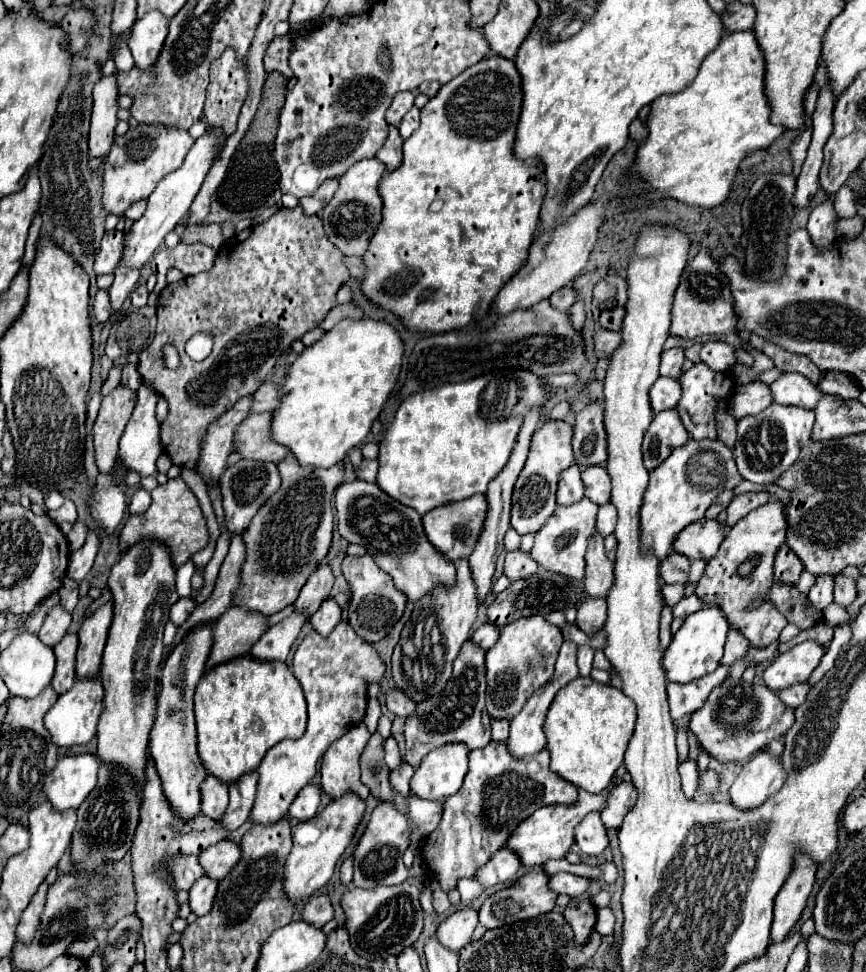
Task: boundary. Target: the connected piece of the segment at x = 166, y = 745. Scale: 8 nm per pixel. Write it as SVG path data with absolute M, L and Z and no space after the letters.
M215 622L193 626L185 634L185 638L169 650L169 656L165 658L163 670L161 670L161 694L157 700L157 720L151 730L149 752L151 752L153 764L161 778L165 798L169 798L169 806L173 806L175 816L183 822L191 822L201 814L199 786L209 776L197 752L193 694L199 678L205 672L209 652L213 648L213 628L215 628Z

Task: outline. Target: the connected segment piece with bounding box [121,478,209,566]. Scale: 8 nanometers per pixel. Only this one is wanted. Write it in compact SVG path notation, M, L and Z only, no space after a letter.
M173 478L163 486L157 486L153 492L153 502L147 508L147 512L143 514L135 514L129 516L129 520L125 522L123 530L121 530L121 550L129 548L131 544L135 544L141 538L155 538L165 542L171 552L173 552L173 562L177 566L185 564L195 552L203 550L209 544L209 530L207 530L207 520L203 516L201 504L197 500L197 496L191 492L191 488L185 484L183 478Z

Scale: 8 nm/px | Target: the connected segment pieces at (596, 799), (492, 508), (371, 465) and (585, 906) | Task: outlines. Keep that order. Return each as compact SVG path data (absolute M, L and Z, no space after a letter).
M619 766L619 770L615 772L615 780L603 792L599 792L599 794L579 792L577 804L553 804L553 806L539 808L535 814L531 814L527 820L523 820L515 828L515 832L507 840L507 848L515 850L519 854L519 858L521 858L521 864L525 864L525 866L541 866L547 860L565 858L565 854L575 844L575 826L581 824L581 820L589 812L601 812L601 808L605 808L605 804L609 800L609 792L617 784L621 784L623 776L625 776L625 766Z
M531 410L527 416L525 416L525 422L523 422L523 428L519 432L519 438L517 438L517 444L515 444L515 450L513 450L513 456L509 458L507 466L501 470L501 474L489 484L489 490L487 490L487 500L489 500L489 514L487 514L487 520L485 520L485 528L483 528L483 534L479 536L479 542L473 550L473 554L469 556L469 568L471 568L471 576L473 576L473 582L475 582L475 588L477 588L477 602L483 604L485 598L491 594L491 586L493 586L493 574L495 574L495 562L497 562L497 556L503 552L503 536L505 532L509 530L509 508L511 508L511 494L513 494L513 486L515 486L515 480L527 460L527 452L529 452L529 444L531 444L531 436L533 432L537 430L539 426L539 418L541 418L541 412L539 410Z
M363 460L357 478L367 480L367 482L377 482L377 460Z
M583 898L581 902L567 906L563 916L567 918L567 922L571 924L571 928L575 932L575 944L585 944L585 940L589 938L589 934L595 926L595 908L593 908L591 900Z

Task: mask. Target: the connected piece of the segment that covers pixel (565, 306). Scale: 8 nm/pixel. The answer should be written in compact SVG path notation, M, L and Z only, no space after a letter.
M565 286L565 288L557 290L557 292L553 292L553 296L549 298L549 302L551 302L551 306L553 306L553 308L567 312L567 310L577 302L577 298L579 298L577 290L575 290L575 288L571 288L571 286Z

